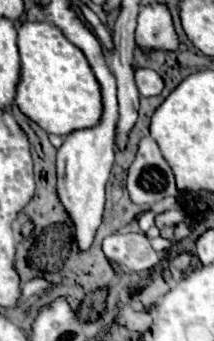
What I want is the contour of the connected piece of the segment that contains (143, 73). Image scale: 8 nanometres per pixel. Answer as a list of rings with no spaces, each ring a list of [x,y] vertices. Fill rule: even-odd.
[[[138,68],[136,70],[136,86],[142,96],[158,96],[164,90],[164,80],[158,72],[148,70],[148,68]]]

